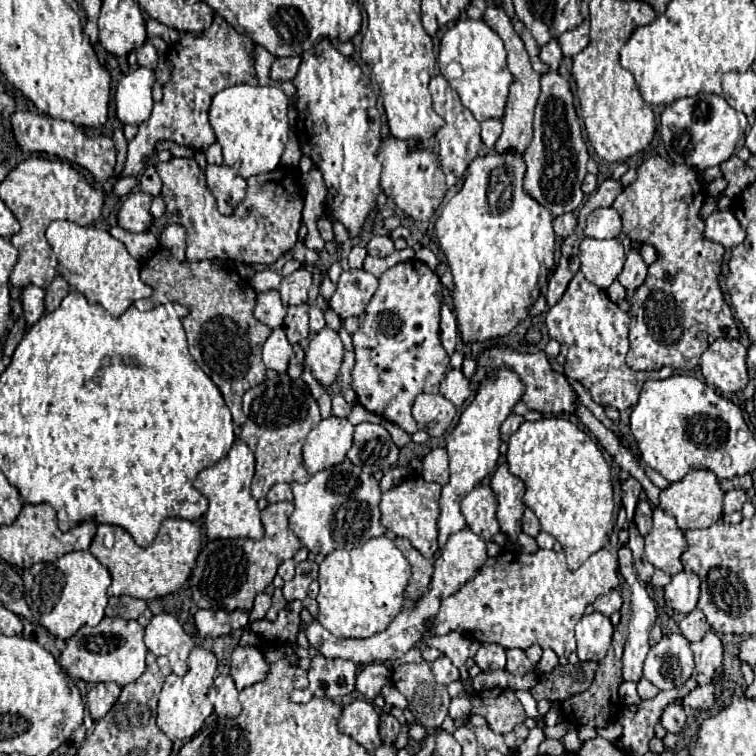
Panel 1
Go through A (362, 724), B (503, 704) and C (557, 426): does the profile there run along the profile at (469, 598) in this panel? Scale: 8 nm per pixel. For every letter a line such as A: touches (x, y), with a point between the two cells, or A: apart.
A: apart
B: apart
C: touches (581, 563)

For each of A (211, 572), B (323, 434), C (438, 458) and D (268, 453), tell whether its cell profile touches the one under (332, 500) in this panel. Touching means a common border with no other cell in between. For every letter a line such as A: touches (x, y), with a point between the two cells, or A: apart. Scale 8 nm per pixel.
A: touches (290, 527)
B: touches (328, 467)
C: apart
D: touches (300, 482)

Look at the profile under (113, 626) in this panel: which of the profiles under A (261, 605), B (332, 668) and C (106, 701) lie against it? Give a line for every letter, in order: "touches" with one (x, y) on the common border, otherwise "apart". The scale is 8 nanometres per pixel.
A: apart
B: apart
C: touches (105, 681)

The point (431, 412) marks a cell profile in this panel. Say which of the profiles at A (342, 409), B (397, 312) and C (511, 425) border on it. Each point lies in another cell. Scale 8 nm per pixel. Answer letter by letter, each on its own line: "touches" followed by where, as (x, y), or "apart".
A: apart
B: touches (414, 402)
C: apart

